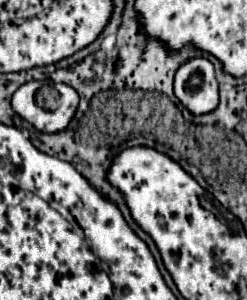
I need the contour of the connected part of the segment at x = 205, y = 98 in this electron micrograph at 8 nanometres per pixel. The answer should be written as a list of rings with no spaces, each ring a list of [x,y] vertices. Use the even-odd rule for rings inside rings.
[[[203,56],[181,64],[175,74],[175,96],[195,116],[211,112],[219,100],[213,64]]]

